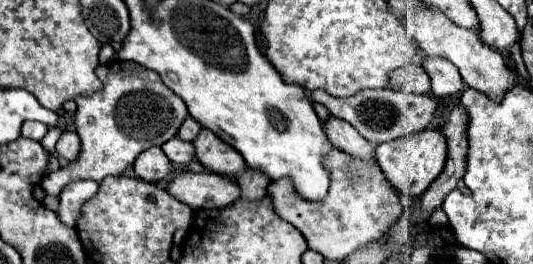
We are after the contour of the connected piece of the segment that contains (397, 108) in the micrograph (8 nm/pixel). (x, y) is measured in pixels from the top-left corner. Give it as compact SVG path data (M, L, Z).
M316 89L310 93L310 99L314 103L324 105L334 117L348 121L352 127L358 129L362 137L366 137L372 143L392 141L396 137L412 135L426 129L438 107L438 101L432 95L406 95L392 89L364 89L352 97L342 97L342 99L332 97L322 89Z

